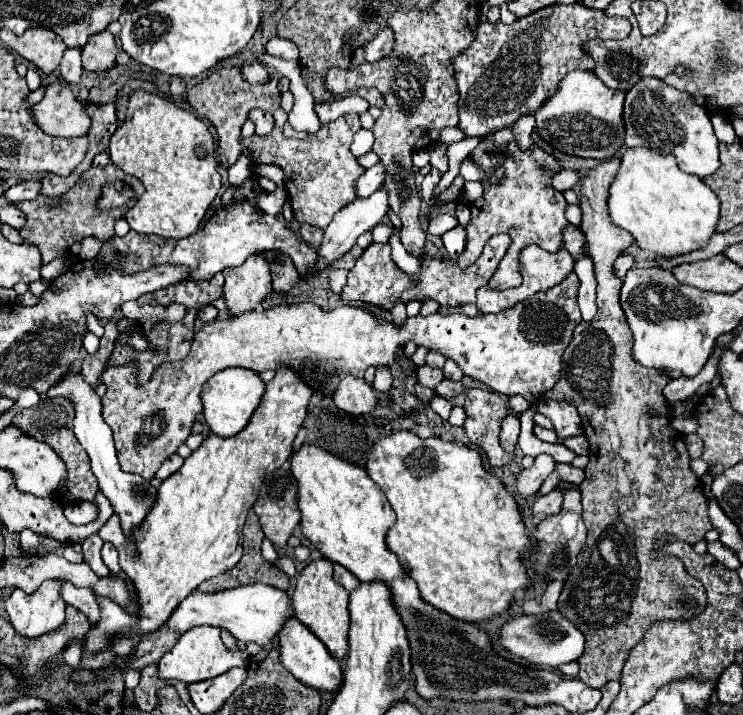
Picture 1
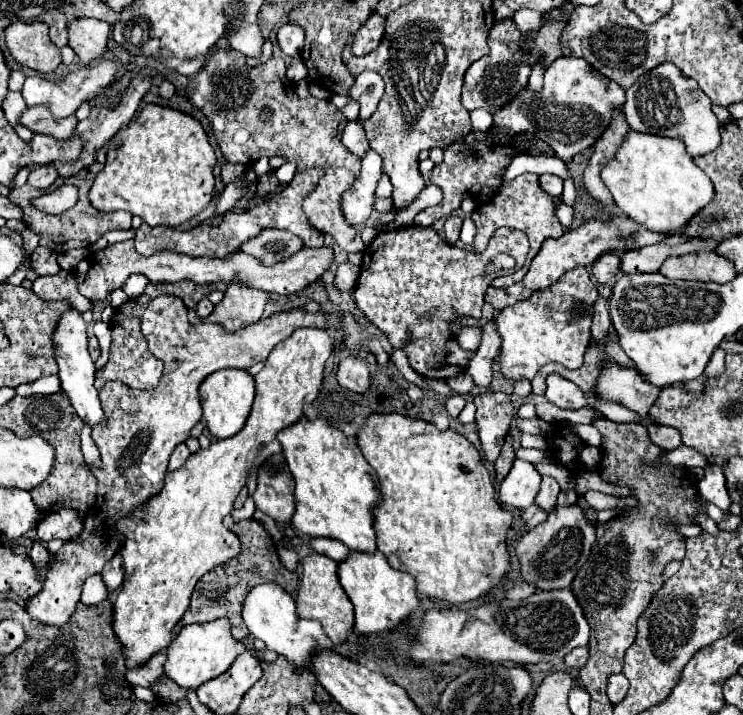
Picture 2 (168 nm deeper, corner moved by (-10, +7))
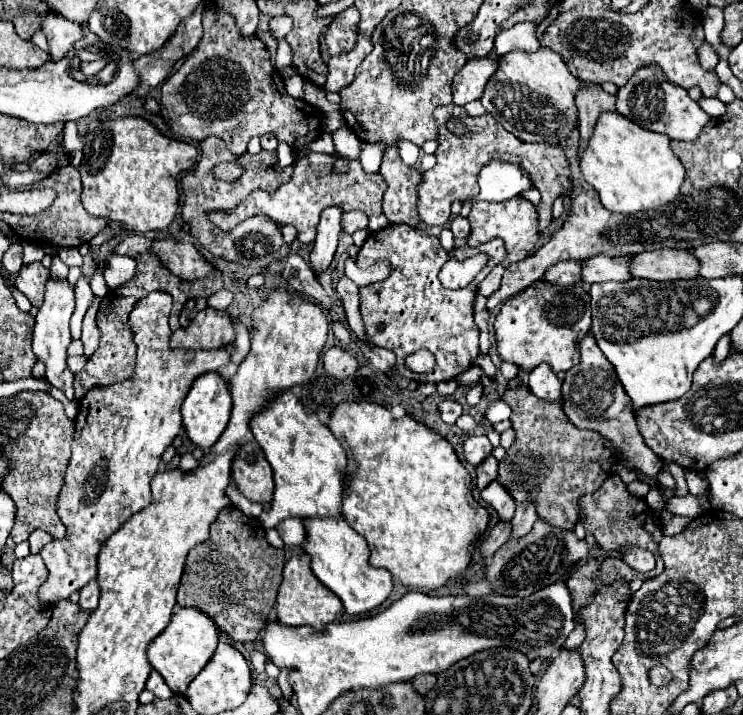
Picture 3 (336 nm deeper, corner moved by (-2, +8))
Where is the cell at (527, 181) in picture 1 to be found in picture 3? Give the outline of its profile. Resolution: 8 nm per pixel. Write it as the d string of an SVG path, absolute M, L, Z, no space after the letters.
M515 196L511 200L505 202L475 202L469 214L469 222L471 222L471 234L469 234L469 246L479 246L489 242L491 238L501 238L507 246L507 256L487 274L485 284L479 286L479 294L481 296L491 296L495 290L499 290L499 282L501 282L501 274L505 272L505 268L513 262L519 262L523 258L527 258L529 250L537 244L539 234L537 234L537 212L535 206L529 200L523 200L521 196Z

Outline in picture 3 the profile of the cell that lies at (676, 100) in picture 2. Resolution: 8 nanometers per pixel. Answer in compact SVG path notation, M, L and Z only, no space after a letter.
M639 68L625 86L619 88L617 92L617 112L623 114L625 118L633 120L641 128L647 128L651 132L661 132L667 134L669 138L675 140L695 140L707 124L709 116L699 108L695 100L689 98L687 90L671 84L669 80L663 78L659 68Z

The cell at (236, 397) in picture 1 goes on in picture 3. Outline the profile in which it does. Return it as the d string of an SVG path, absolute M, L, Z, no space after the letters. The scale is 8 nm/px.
M217 372L201 374L193 382L193 386L191 386L191 390L181 406L183 428L187 432L187 438L195 446L209 450L219 440L221 432L225 430L225 426L229 422L229 414L231 414L231 392L229 392L229 384L225 382L225 378L221 378Z

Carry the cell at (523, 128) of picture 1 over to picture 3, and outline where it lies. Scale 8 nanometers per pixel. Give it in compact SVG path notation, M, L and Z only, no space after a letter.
M515 24L515 28L509 28L507 32L499 32L495 36L495 54L503 56L503 52L511 52L515 48L523 50L535 50L541 44L535 40L535 28L537 24Z

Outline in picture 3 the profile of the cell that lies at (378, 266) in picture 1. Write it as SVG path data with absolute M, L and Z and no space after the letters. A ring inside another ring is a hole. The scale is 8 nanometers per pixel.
M389 224L387 228L369 234L365 244L357 252L355 262L359 268L369 268L381 258L389 260L393 266L391 276L387 280L361 288L361 316L369 342L397 354L397 362L393 368L403 378L415 380L417 384L423 382L439 384L457 378L461 372L471 368L473 360L479 354L479 328L473 322L473 302L477 296L477 284L489 274L491 268L495 268L495 264L499 264L499 260L503 260L505 248L501 240L491 240L477 248L463 246L457 248L457 260L461 262L481 252L489 256L487 272L479 274L469 286L461 290L447 290L441 286L437 274L441 266L449 260L449 254L443 252L439 240L423 228ZM419 348L431 350L431 354L437 360L435 368L427 374L409 372L403 364L405 356L413 354Z

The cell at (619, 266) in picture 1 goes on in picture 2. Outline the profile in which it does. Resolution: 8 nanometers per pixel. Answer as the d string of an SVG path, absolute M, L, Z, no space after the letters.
M607 253L599 257L599 261L593 265L593 275L603 285L609 283L619 271L621 271L621 257L617 253Z

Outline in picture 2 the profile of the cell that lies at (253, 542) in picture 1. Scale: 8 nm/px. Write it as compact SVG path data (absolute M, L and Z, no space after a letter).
M227 519L227 527L231 531L235 531L241 539L241 555L235 561L229 561L227 565L219 565L219 567L211 569L211 573L207 573L199 579L199 583L195 587L195 593L191 597L191 607L187 609L183 619L175 625L173 637L179 633L179 629L183 629L189 623L229 619L231 627L237 627L237 629L233 629L233 637L241 641L249 635L247 627L243 625L243 619L241 619L241 605L243 605L243 597L247 595L247 589L251 589L251 587L255 587L263 581L275 581L275 583L283 585L289 593L297 591L299 575L281 565L281 561L277 557L277 547L271 541L271 537L265 533L261 523L257 523L255 519L247 519L247 521L241 521L241 523L233 525L231 519Z

